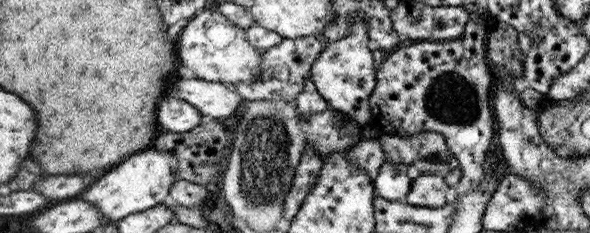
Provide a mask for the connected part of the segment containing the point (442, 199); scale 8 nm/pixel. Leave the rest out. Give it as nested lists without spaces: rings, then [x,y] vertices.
[[[422,174],[412,180],[412,189],[409,191],[409,203],[418,207],[437,208],[445,206],[450,201],[448,195],[450,185],[445,182],[445,178]]]

